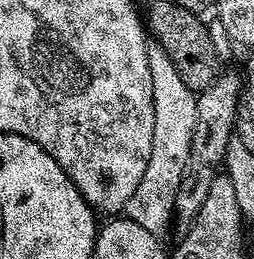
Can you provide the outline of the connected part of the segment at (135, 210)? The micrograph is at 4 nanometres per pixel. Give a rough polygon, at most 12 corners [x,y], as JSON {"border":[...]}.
{"border":[[150,44],[155,139],[127,209],[161,235],[191,151],[197,94]]}

